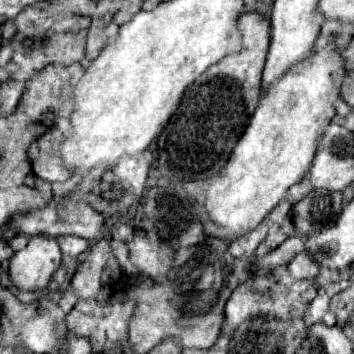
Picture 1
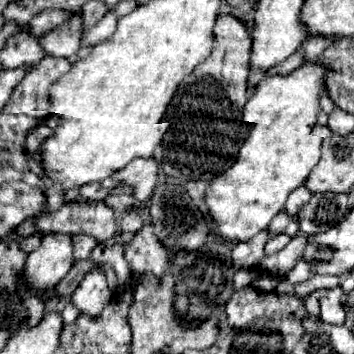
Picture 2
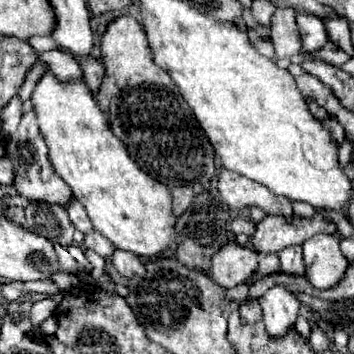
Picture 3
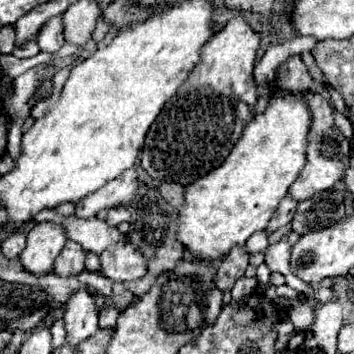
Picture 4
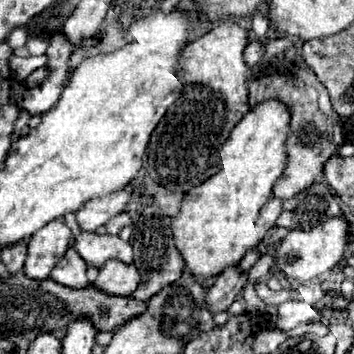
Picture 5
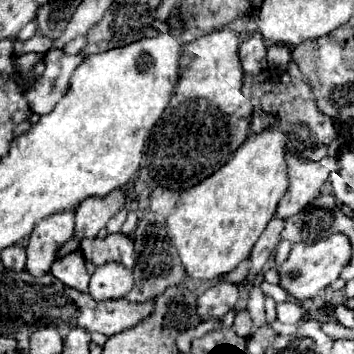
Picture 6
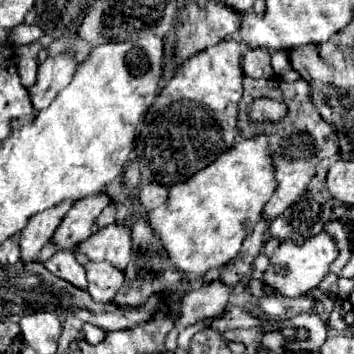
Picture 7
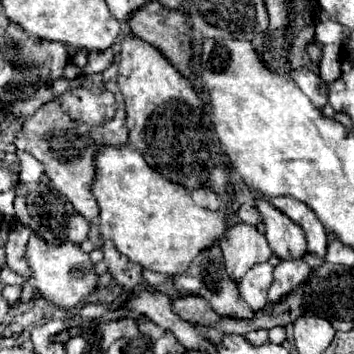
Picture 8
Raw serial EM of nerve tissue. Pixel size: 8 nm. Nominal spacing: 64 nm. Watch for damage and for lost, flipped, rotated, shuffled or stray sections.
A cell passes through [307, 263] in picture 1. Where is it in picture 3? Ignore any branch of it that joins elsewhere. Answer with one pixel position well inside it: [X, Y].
[65, 281]

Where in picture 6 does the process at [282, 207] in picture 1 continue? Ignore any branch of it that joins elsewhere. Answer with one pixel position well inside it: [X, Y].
[241, 274]

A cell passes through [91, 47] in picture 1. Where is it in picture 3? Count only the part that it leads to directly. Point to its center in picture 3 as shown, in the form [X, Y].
[260, 11]

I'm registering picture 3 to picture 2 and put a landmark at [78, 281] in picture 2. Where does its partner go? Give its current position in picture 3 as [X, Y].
[293, 287]

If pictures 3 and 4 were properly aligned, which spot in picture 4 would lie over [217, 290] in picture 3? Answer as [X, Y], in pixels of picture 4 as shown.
[146, 282]

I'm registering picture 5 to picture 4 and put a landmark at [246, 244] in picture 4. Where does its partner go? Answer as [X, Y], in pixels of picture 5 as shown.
[248, 251]

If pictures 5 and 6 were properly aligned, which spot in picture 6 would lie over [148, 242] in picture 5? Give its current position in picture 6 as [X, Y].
[150, 240]

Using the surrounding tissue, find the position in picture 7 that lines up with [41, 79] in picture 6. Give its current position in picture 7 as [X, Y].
[37, 73]

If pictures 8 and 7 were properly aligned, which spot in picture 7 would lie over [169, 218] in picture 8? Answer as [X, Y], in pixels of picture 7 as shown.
[187, 217]

